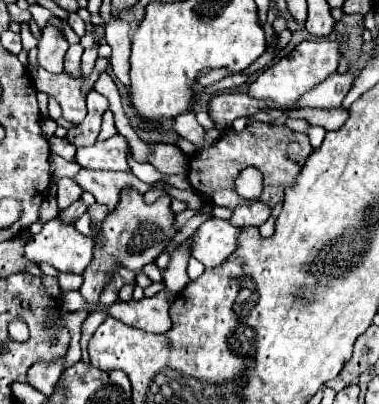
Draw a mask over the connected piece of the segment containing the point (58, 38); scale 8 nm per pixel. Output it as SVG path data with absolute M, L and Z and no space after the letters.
M46 24L42 30L42 38L38 42L38 66L46 68L48 72L62 72L64 70L64 54L68 50L68 42L60 28L54 24Z

